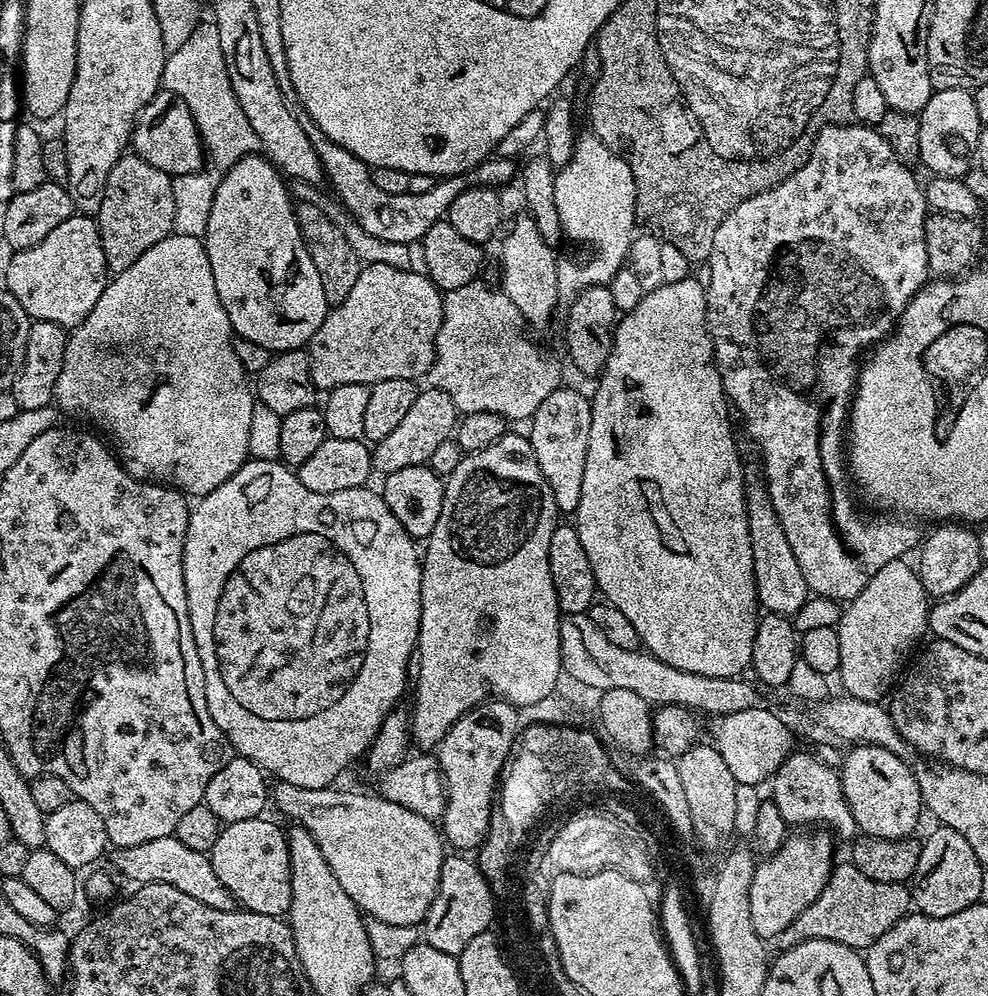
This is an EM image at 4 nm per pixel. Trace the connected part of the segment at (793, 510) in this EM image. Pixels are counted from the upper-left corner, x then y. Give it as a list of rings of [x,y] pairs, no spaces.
[[[859,122],[825,124],[815,135],[799,168],[794,169],[780,184],[747,196],[741,204],[734,206],[734,210],[730,210],[730,214],[726,214],[722,226],[714,230],[712,252],[706,261],[708,280],[706,279],[704,301],[708,315],[708,334],[712,338],[712,351],[716,357],[716,369],[724,387],[724,395],[728,397],[731,407],[740,411],[744,428],[760,451],[760,460],[764,463],[762,475],[770,494],[770,502],[774,502],[774,514],[778,514],[778,522],[782,524],[786,542],[790,542],[790,550],[794,550],[794,558],[798,558],[798,566],[802,570],[802,578],[806,578],[808,591],[815,595],[817,592],[828,600],[850,602],[858,594],[862,594],[870,578],[874,578],[874,574],[878,574],[878,570],[882,570],[886,562],[907,557],[907,552],[912,547],[913,551],[922,540],[922,531],[916,525],[919,523],[911,519],[897,518],[892,514],[876,514],[880,516],[872,516],[869,520],[860,517],[860,512],[852,501],[853,489],[850,487],[850,473],[846,463],[846,425],[850,420],[854,379],[858,374],[857,364],[862,353],[873,342],[879,342],[889,335],[913,293],[923,287],[929,277],[924,237],[926,201],[921,181],[916,181],[913,169],[896,157],[886,138],[882,138],[882,134],[875,127]]]

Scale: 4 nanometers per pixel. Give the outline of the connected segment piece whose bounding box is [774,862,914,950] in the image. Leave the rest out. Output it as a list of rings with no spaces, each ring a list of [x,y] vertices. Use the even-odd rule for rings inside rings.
[[[851,862],[837,863],[818,898],[776,936],[774,944],[783,950],[804,940],[830,940],[847,948],[866,950],[913,908],[911,891],[904,884],[874,882],[874,878],[866,878]]]

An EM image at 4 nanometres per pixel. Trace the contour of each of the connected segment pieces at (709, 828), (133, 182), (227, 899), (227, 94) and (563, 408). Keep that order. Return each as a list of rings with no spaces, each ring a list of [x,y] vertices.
[[[697,742],[690,746],[690,750],[686,750],[678,757],[676,769],[678,770],[678,778],[682,781],[682,791],[686,794],[686,802],[690,805],[690,818],[695,839],[701,845],[704,843],[708,848],[722,843],[736,828],[736,791],[738,791],[734,775],[730,774],[730,769],[726,766],[722,754],[711,743]]]
[[[125,154],[114,162],[114,170],[110,170],[110,178],[106,178],[102,206],[94,213],[109,273],[115,274],[126,270],[126,266],[134,266],[150,246],[173,235],[175,204],[172,183],[173,177],[158,170],[158,166],[150,166],[150,162],[141,156]]]
[[[175,834],[166,838],[154,838],[154,842],[142,842],[142,846],[116,848],[111,853],[112,864],[128,880],[136,880],[137,885],[165,884],[174,886],[174,890],[182,890],[182,894],[190,894],[190,898],[198,898],[205,906],[214,906],[214,910],[237,911],[236,899],[218,882],[218,874],[214,874],[211,855],[207,852],[190,850],[190,846],[182,846]]]
[[[201,21],[182,46],[165,57],[161,83],[167,91],[182,98],[190,107],[200,130],[209,167],[216,169],[217,175],[224,175],[242,157],[251,156],[261,149],[260,140],[254,134],[253,127],[243,113],[242,106],[238,105],[237,96],[230,86],[222,40],[215,21]]]
[[[556,387],[538,406],[538,410],[530,419],[530,439],[534,458],[538,458],[538,466],[550,486],[550,494],[554,494],[554,502],[561,513],[575,513],[578,502],[582,498],[582,478],[586,474],[586,450],[590,442],[590,422],[592,421],[592,402],[587,395],[583,396],[576,388]]]

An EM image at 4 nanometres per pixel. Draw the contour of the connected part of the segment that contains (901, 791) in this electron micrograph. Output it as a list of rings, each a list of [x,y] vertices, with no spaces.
[[[857,743],[849,748],[852,749],[848,753],[843,753],[838,771],[857,829],[863,835],[878,838],[911,837],[922,813],[920,781],[916,779],[913,765],[908,765],[904,756],[896,756],[882,746]]]

